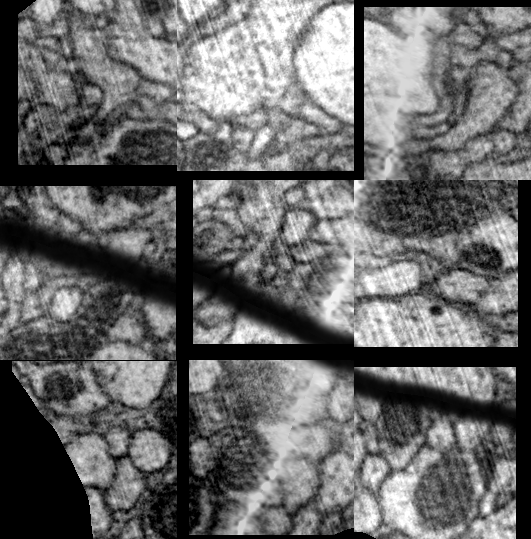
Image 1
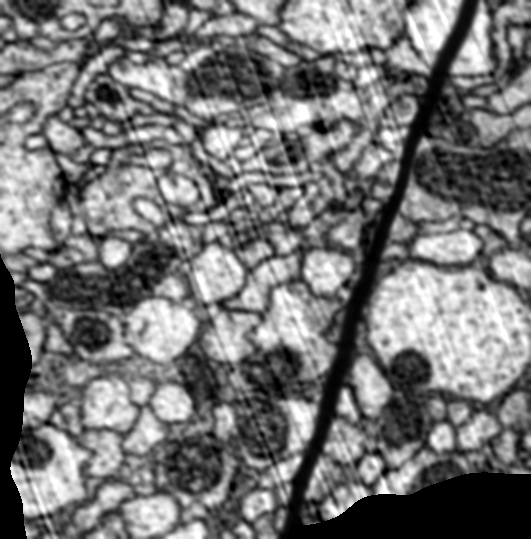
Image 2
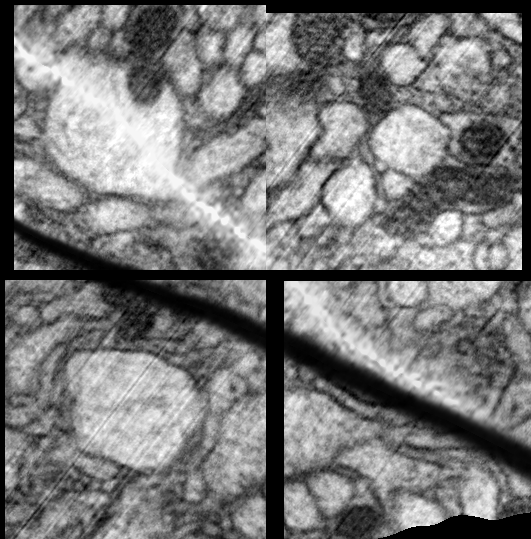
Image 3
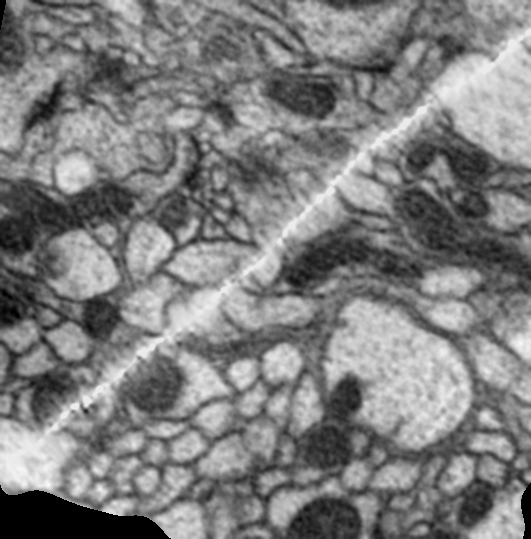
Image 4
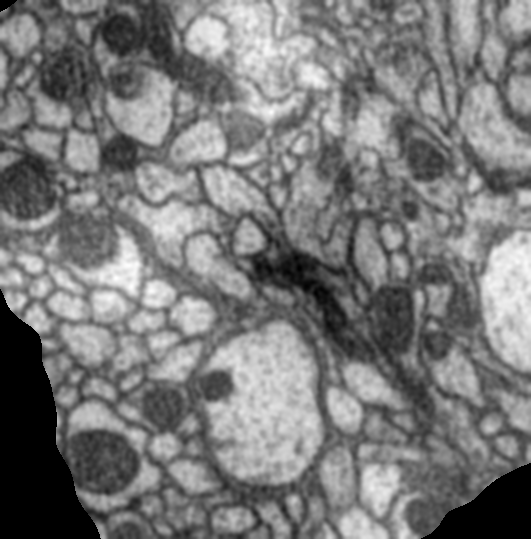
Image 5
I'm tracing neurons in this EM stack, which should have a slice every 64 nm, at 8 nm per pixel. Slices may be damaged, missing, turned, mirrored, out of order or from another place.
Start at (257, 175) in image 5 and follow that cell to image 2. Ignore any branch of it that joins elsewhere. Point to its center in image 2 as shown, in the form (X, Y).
(287, 240)

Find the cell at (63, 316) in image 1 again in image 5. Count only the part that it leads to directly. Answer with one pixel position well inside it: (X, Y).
(207, 38)

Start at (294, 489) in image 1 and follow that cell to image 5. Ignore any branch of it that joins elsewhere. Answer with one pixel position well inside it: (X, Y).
(75, 310)

